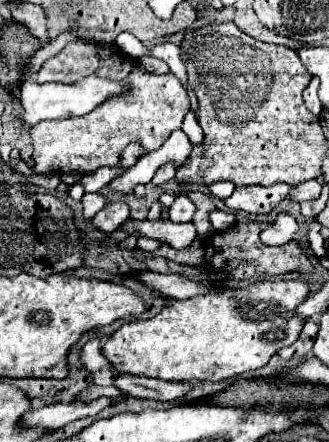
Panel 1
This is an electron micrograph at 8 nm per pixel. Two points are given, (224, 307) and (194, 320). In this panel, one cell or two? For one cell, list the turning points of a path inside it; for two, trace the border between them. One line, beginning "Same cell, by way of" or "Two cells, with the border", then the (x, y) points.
Same cell, by way of (210, 320)

